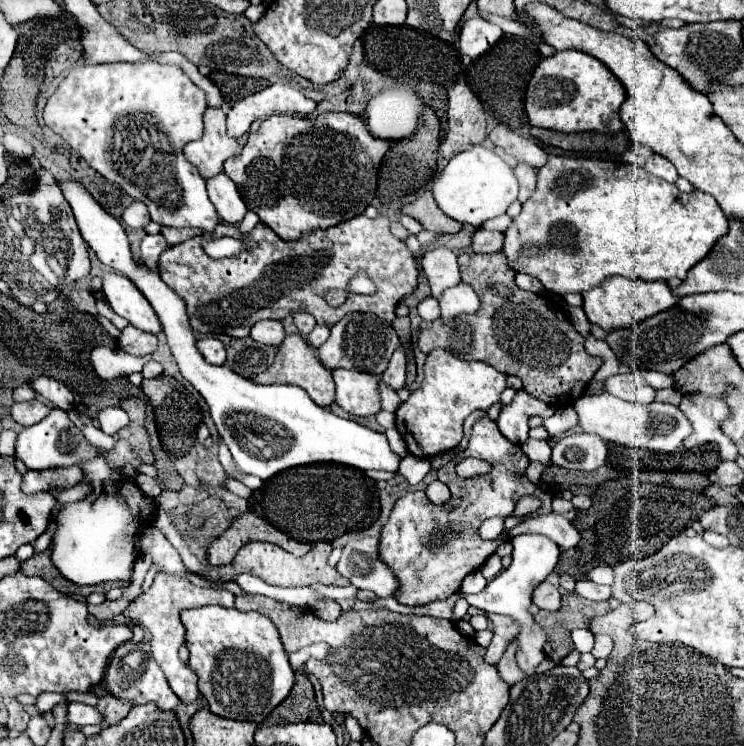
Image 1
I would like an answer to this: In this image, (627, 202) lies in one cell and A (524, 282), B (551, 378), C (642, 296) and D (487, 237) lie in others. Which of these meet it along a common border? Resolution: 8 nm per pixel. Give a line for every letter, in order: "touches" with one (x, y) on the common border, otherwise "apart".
A: touches (533, 277)
B: touches (506, 262)
C: touches (624, 277)
D: touches (503, 241)

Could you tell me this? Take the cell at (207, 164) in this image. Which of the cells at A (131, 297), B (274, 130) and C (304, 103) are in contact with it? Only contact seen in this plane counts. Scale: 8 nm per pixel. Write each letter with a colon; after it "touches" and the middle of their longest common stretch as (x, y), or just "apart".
A: apart
B: touches (228, 159)
C: touches (226, 127)

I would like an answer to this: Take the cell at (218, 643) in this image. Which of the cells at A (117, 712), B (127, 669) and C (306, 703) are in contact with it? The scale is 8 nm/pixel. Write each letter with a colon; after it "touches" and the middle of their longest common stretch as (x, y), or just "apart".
A: apart
B: apart
C: touches (283, 700)

